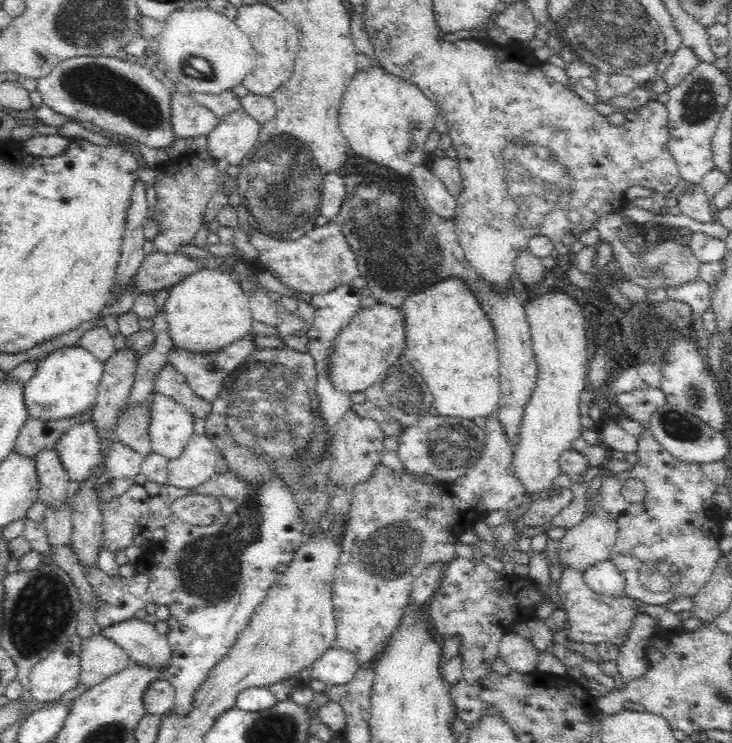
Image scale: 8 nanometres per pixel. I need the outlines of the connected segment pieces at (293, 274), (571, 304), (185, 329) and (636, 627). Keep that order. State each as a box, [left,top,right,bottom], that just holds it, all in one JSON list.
[[246,220,361,295],[511,288,591,497],[163,266,254,354],[617,612,654,683]]

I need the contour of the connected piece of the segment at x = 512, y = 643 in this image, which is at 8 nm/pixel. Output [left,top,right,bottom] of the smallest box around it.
[498,630,539,674]

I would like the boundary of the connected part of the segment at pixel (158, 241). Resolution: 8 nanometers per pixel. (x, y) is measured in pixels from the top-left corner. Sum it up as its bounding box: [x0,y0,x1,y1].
[153,156,223,253]

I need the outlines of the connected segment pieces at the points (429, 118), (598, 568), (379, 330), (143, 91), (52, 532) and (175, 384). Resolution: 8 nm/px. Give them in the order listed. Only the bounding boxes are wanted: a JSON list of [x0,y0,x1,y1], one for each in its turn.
[[338,64,438,176],[582,561,625,596],[328,304,405,395],[37,50,176,148],[43,501,73,547],[154,363,210,419]]

